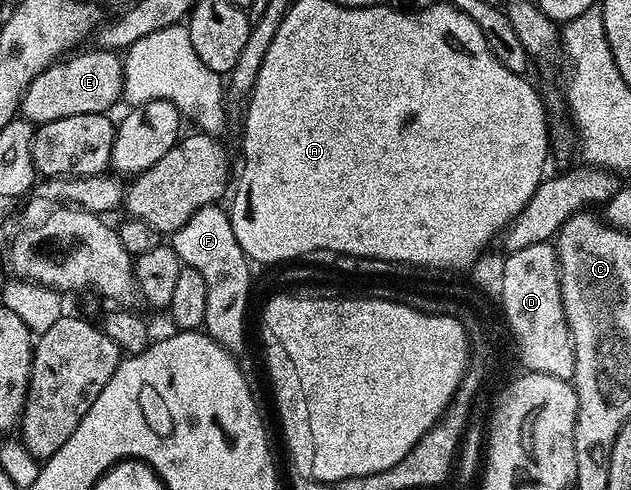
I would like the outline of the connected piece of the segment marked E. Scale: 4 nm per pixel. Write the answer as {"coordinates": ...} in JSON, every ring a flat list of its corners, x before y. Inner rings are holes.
{"coordinates":[[92,50,70,54,39,73,39,77,31,81,31,85,25,90,25,96,21,98,20,114,30,123,40,125,83,113,99,115,108,112,108,107,115,106,125,87,122,56,116,51]]}

